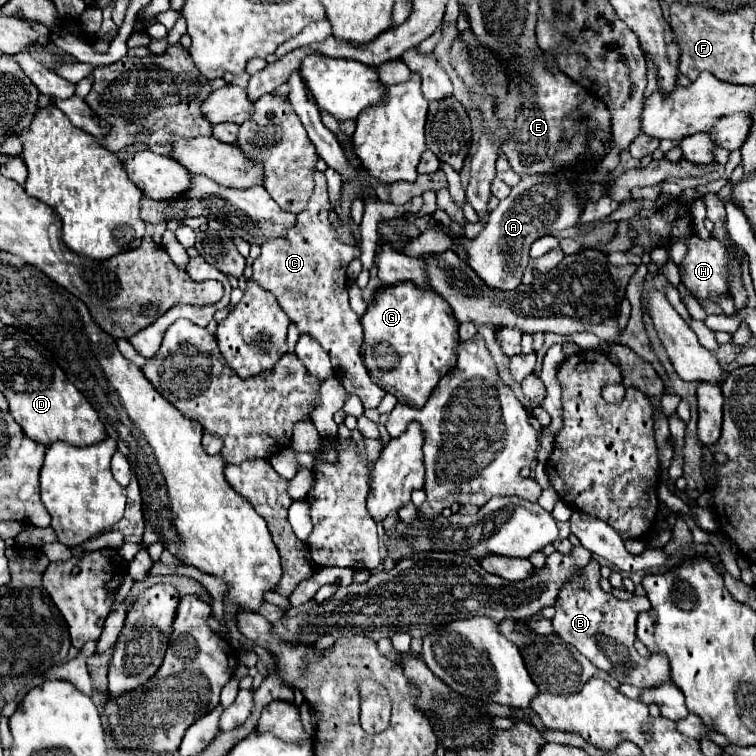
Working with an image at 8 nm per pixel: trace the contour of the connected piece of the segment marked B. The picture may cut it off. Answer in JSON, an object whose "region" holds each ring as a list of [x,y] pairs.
{"region":[[[590,561],[584,569],[576,569],[572,573],[572,577],[562,585],[554,609],[554,631],[566,643],[574,645],[584,657],[588,657],[598,669],[608,671],[620,683],[630,683],[634,687],[646,689],[662,681],[670,681],[670,667],[664,655],[640,657],[634,649],[636,617],[642,611],[650,611],[648,597],[634,595],[628,601],[620,601],[614,595],[602,591],[598,561]]]}

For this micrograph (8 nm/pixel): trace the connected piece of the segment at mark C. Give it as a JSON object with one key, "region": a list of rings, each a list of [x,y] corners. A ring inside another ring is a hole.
{"region":[[[314,171],[314,191],[302,213],[296,215],[296,223],[288,229],[282,239],[266,239],[262,243],[262,253],[254,261],[254,281],[264,289],[272,291],[284,309],[284,313],[294,321],[300,333],[308,333],[320,343],[320,347],[330,355],[336,377],[342,381],[348,393],[362,399],[364,407],[378,407],[386,391],[378,387],[362,361],[362,325],[360,317],[350,309],[348,303],[348,263],[360,257],[360,227],[352,217],[338,217],[338,225],[330,221],[330,201],[326,175]],[[350,231],[356,243],[342,243],[336,233]]]}

